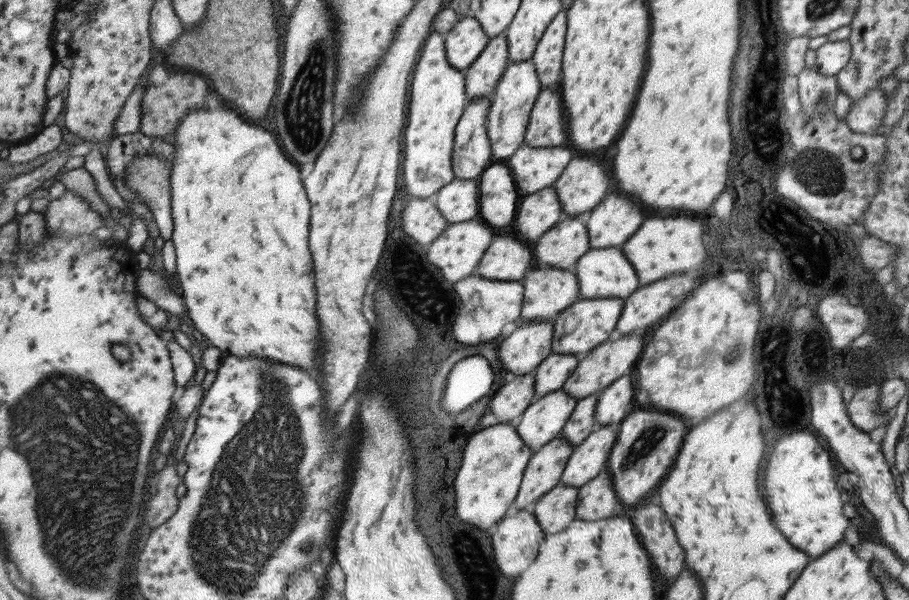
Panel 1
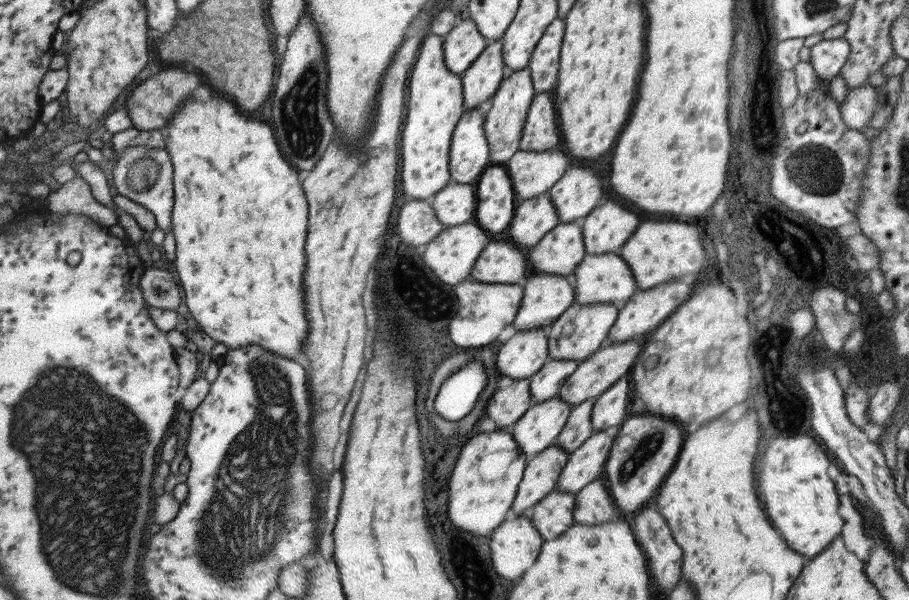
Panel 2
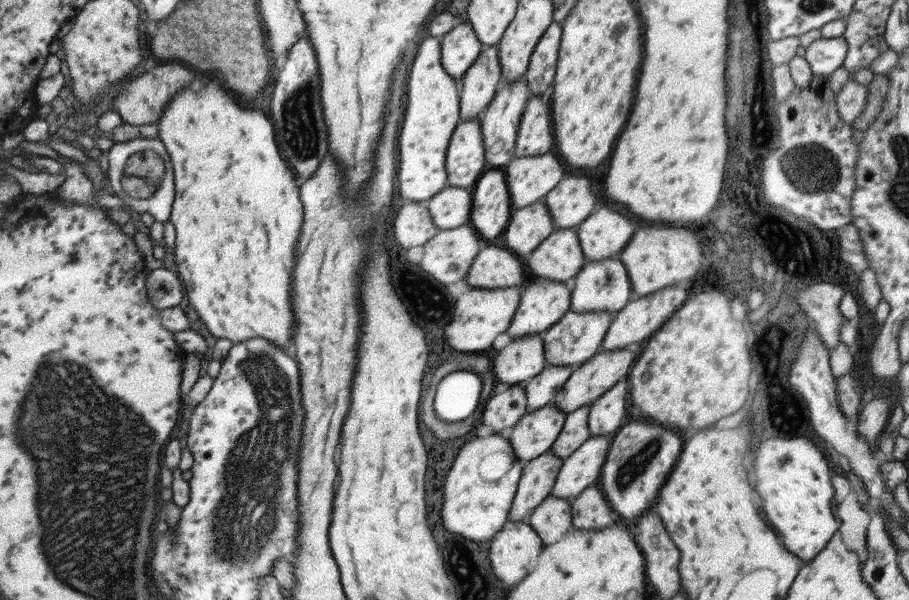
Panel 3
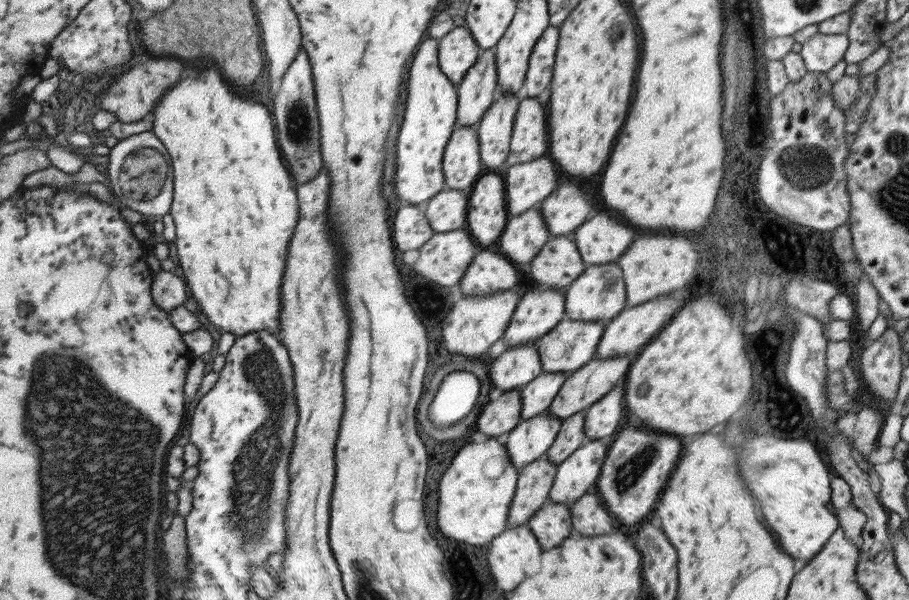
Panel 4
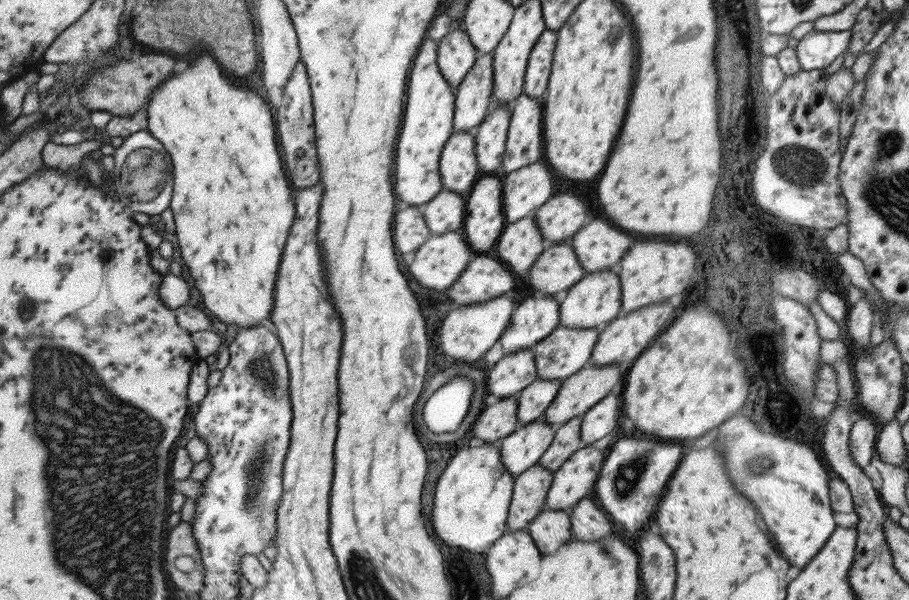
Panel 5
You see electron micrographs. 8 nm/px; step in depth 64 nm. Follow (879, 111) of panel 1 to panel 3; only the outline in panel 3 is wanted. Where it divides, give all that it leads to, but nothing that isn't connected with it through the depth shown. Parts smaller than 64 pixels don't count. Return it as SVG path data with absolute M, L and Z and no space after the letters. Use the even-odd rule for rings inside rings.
M849 78L840 90L834 94L836 111L839 113L841 120L851 126L852 122L860 117L862 110L865 108L866 96L866 86Z

